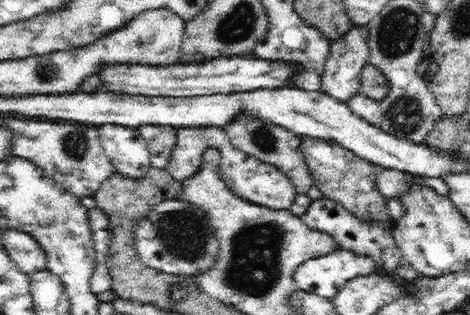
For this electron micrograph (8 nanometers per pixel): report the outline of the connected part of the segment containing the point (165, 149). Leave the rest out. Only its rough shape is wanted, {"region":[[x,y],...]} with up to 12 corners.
{"region":[[137,126],[146,139],[151,167],[165,169],[177,127]]}

